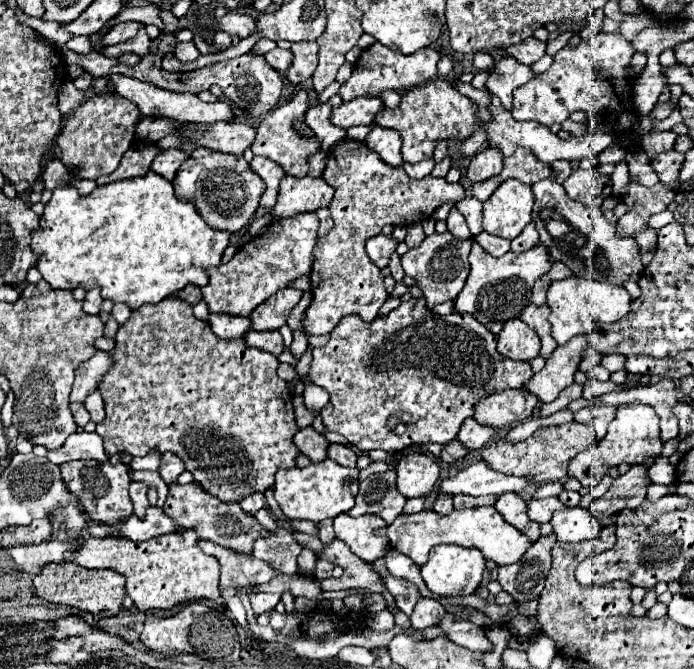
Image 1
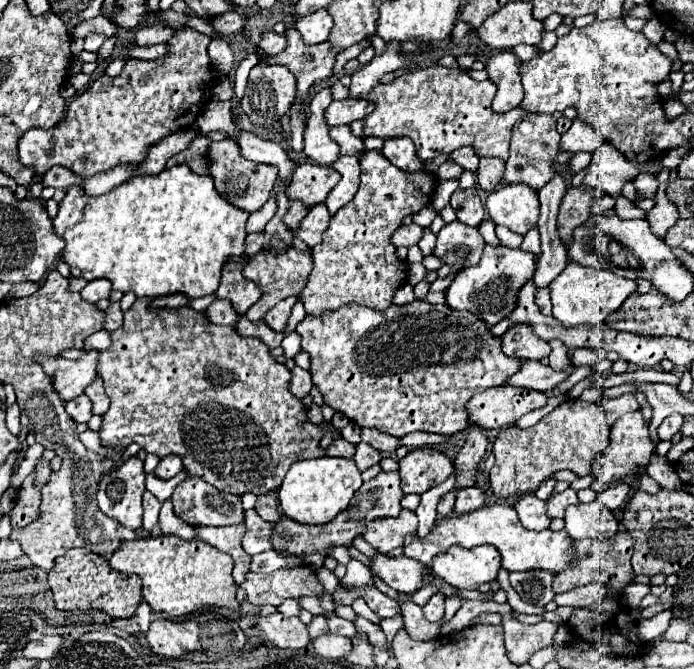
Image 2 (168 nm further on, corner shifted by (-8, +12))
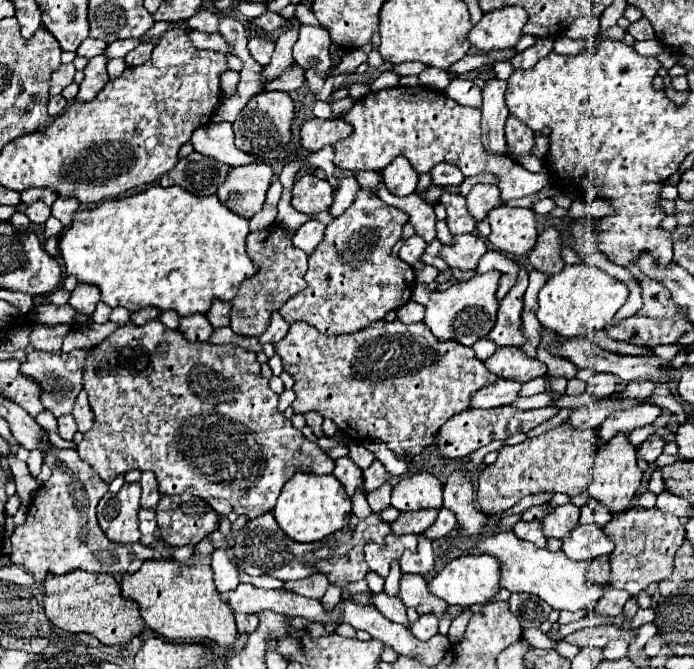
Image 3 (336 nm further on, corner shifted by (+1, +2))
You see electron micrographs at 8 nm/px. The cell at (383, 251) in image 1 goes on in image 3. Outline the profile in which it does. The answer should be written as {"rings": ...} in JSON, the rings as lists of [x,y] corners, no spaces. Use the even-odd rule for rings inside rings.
{"rings":[[[411,236],[411,238],[403,240],[403,244],[399,248],[399,258],[413,266],[415,262],[419,262],[425,246],[427,246],[427,242],[421,236]]]}

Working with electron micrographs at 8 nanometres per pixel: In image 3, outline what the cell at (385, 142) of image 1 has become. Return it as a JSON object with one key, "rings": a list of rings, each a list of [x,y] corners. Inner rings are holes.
{"rings":[[[403,156],[393,158],[383,168],[381,174],[383,174],[385,186],[391,190],[391,194],[395,194],[395,196],[409,196],[409,194],[415,192],[419,174],[411,168],[411,164],[407,162],[407,158],[403,158]]]}

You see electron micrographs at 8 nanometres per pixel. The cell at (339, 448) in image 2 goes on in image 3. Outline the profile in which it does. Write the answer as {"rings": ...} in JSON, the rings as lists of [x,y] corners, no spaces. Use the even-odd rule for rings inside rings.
{"rings":[[[337,458],[335,460],[335,470],[333,476],[343,482],[343,486],[347,486],[347,492],[353,496],[353,492],[357,488],[363,486],[363,476],[361,476],[361,468],[357,464],[353,464],[351,458]]]}

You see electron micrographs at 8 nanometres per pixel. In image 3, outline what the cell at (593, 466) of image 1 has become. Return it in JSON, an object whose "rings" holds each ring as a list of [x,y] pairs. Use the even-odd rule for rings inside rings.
{"rings":[[[619,432],[605,446],[601,446],[597,450],[593,480],[589,484],[589,494],[597,502],[603,502],[613,512],[621,512],[621,510],[627,510],[631,506],[631,500],[633,500],[633,496],[637,494],[637,490],[641,486],[641,478],[643,478],[643,474],[641,474],[641,470],[637,466],[635,446],[631,446],[627,434]]]}

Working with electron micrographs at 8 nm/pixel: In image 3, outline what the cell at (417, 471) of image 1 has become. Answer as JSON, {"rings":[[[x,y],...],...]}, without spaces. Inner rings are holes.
{"rings":[[[417,470],[397,480],[391,494],[391,506],[407,512],[419,508],[441,508],[443,490],[441,482],[427,470]]]}

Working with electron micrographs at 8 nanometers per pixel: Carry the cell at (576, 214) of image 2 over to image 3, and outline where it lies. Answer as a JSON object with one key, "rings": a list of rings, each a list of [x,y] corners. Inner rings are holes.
{"rings":[[[547,226],[543,234],[539,234],[535,248],[529,254],[529,262],[533,268],[543,270],[553,276],[563,270],[565,262],[561,258],[561,232],[555,226]]]}

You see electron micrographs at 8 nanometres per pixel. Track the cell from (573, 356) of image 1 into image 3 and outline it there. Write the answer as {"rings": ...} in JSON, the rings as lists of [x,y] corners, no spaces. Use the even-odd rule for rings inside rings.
{"rings":[[[497,378],[495,384],[485,386],[475,394],[471,400],[471,408],[497,408],[497,406],[507,406],[513,404],[519,398],[521,392],[521,382],[519,380],[505,380]]]}

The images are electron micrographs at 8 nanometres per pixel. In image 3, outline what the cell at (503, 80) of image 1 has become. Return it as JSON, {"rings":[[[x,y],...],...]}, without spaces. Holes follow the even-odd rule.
{"rings":[[[491,78],[485,82],[483,88],[483,118],[481,118],[481,140],[483,146],[491,152],[505,154],[505,120],[509,116],[509,110],[505,106],[505,92],[507,92],[507,82],[499,78]]]}

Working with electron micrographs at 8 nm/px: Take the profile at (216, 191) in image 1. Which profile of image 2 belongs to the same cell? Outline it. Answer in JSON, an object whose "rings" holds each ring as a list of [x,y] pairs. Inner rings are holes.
{"rings":[[[220,140],[220,142],[212,142],[210,146],[210,176],[214,178],[216,190],[236,208],[242,208],[246,212],[256,212],[264,206],[264,202],[270,198],[272,190],[258,190],[258,176],[260,174],[252,174],[252,162],[244,160],[240,150],[236,148],[236,144],[232,144],[232,140]]]}

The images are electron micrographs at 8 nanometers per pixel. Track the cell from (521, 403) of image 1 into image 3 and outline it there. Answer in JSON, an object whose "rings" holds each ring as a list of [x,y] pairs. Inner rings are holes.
{"rings":[[[499,406],[499,408],[487,408],[487,410],[469,408],[465,412],[451,416],[443,424],[443,428],[439,430],[439,438],[435,438],[435,444],[441,448],[441,454],[445,458],[463,458],[463,456],[469,456],[471,452],[475,452],[477,448],[487,446],[495,438],[503,440],[517,432],[529,432],[531,428],[553,418],[555,414],[557,414],[555,406],[547,406],[547,408],[539,408],[539,410],[519,410],[515,406]]]}

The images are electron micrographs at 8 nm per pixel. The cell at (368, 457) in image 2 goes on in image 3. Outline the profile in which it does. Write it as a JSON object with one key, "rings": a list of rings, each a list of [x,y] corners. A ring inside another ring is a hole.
{"rings":[[[375,460],[369,468],[365,468],[363,470],[363,488],[367,490],[367,492],[371,492],[371,490],[375,490],[375,488],[379,488],[383,482],[387,482],[391,476],[389,476],[389,472],[383,468],[383,464],[379,462],[379,460]]]}

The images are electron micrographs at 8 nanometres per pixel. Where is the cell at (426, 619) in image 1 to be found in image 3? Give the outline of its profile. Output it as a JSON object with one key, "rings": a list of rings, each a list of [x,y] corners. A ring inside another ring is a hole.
{"rings":[[[433,612],[429,614],[423,614],[413,626],[411,626],[411,632],[415,638],[419,640],[429,640],[431,636],[437,634],[437,616]]]}

